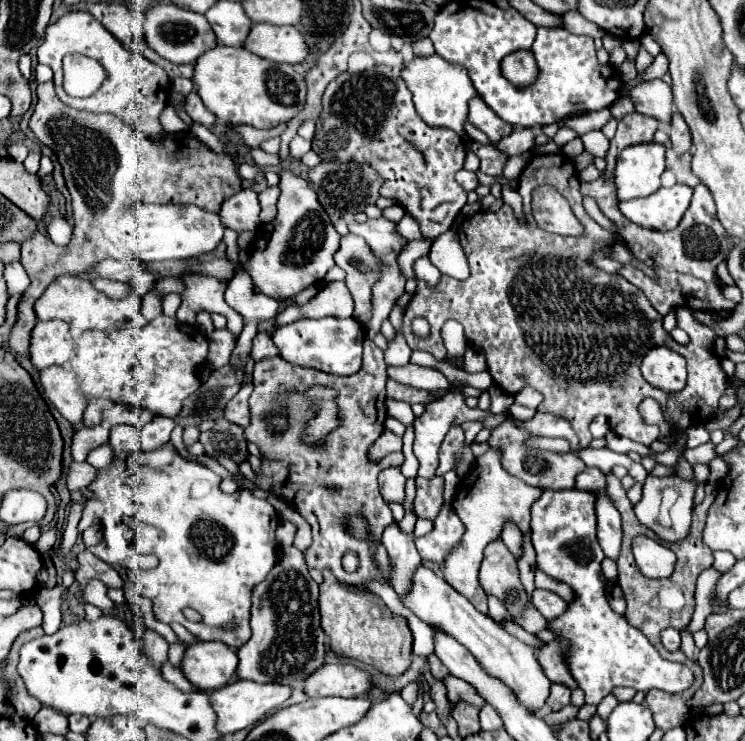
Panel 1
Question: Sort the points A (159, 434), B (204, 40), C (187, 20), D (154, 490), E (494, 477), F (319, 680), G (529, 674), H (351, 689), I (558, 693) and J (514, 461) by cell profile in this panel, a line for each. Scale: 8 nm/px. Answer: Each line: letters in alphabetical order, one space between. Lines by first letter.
A
B C
D
E
F H
G
I
J

